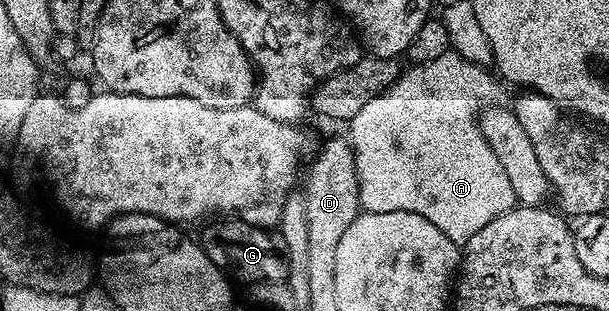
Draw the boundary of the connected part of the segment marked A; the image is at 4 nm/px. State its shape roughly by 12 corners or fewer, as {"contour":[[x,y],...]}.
{"contour":[[404,68],[349,122],[359,203],[456,243],[516,204],[496,78]]}

